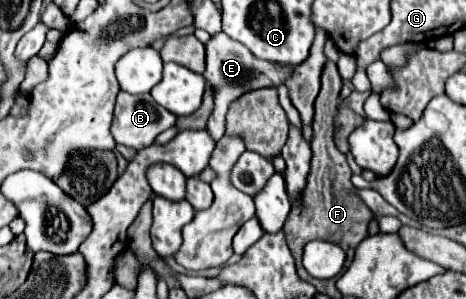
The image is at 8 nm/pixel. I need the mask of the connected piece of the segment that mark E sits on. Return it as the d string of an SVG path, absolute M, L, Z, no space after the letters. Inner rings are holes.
M226 33L214 35L208 45L206 45L206 71L204 79L206 83L214 89L214 111L208 119L208 133L212 135L214 141L218 141L225 134L226 111L234 99L240 95L252 91L252 89L262 89L262 87L278 87L280 83L286 83L286 79L292 75L292 69L274 65L270 61L256 59L244 45L238 41L230 39Z

